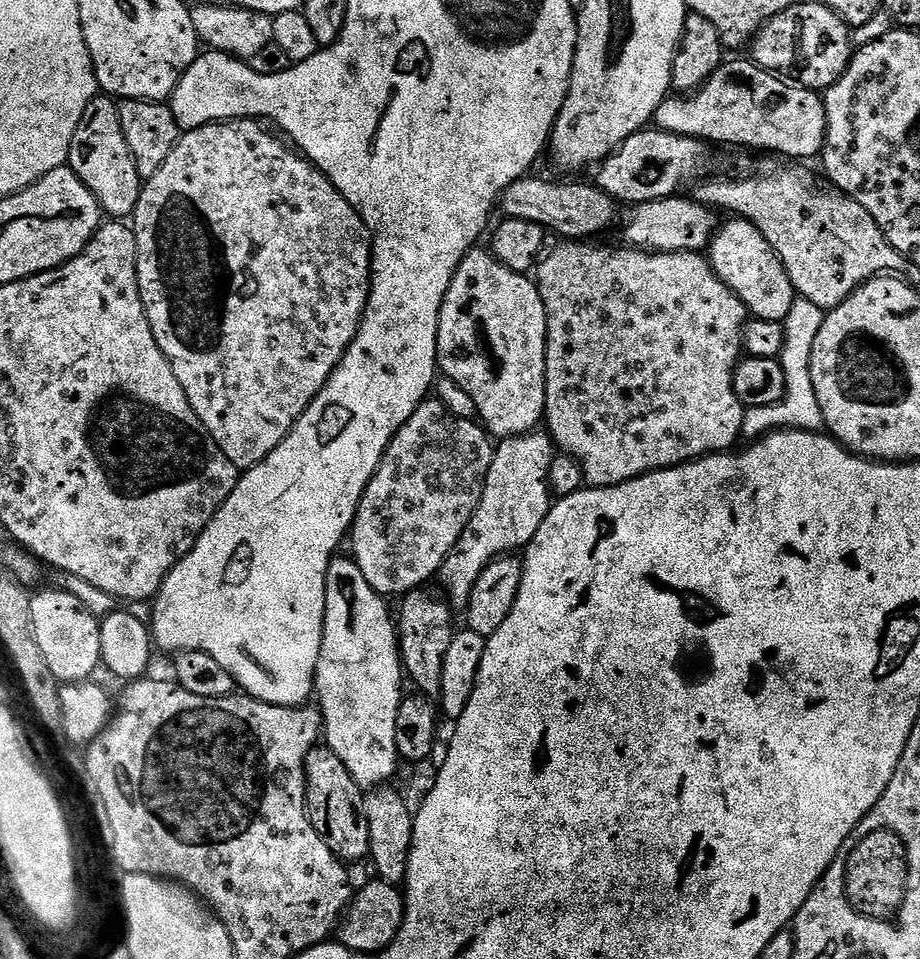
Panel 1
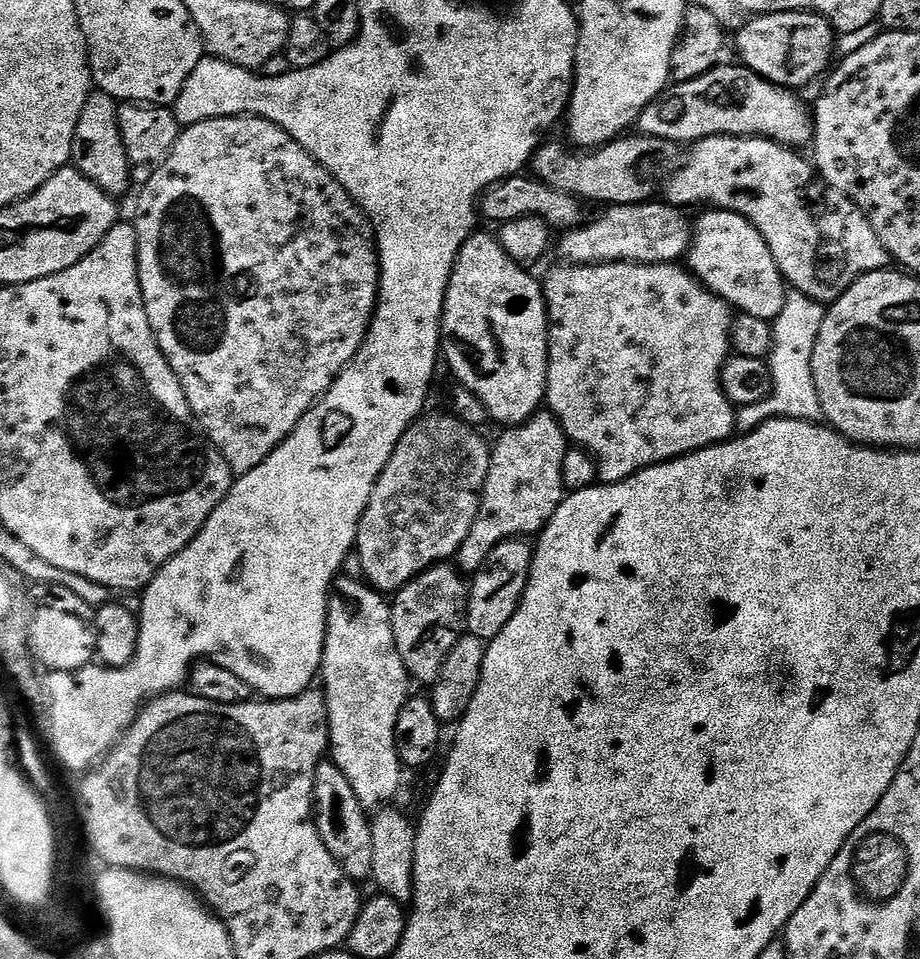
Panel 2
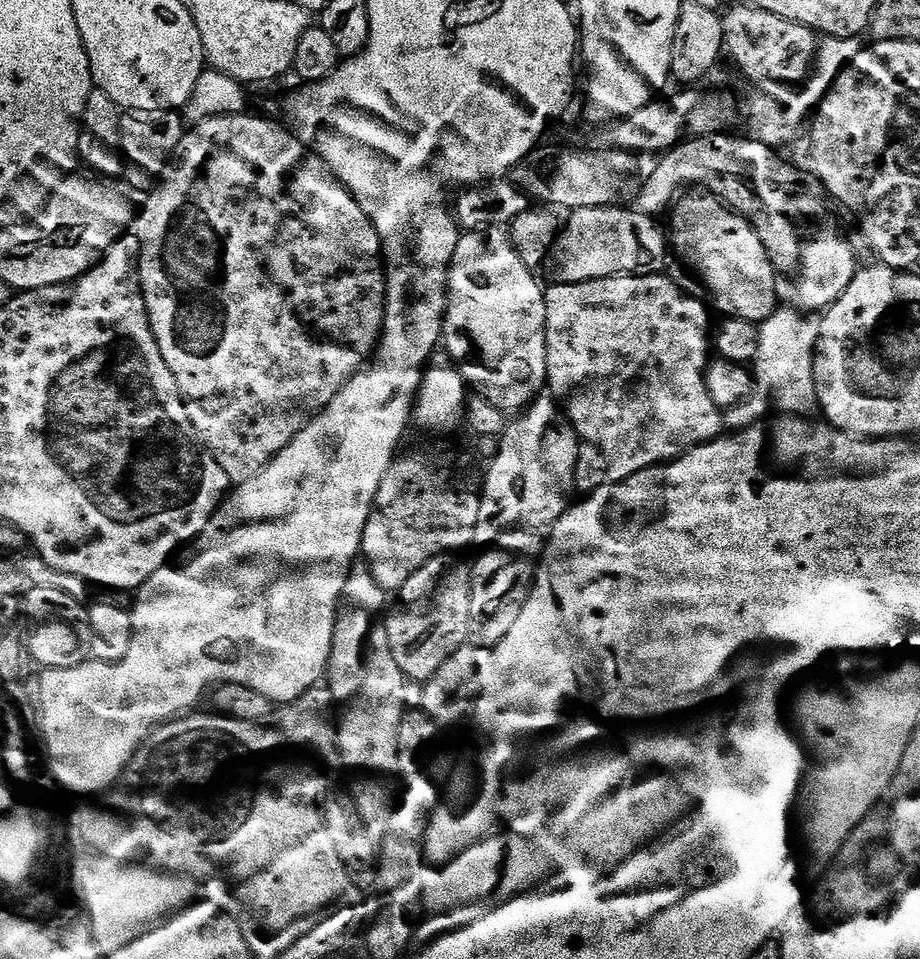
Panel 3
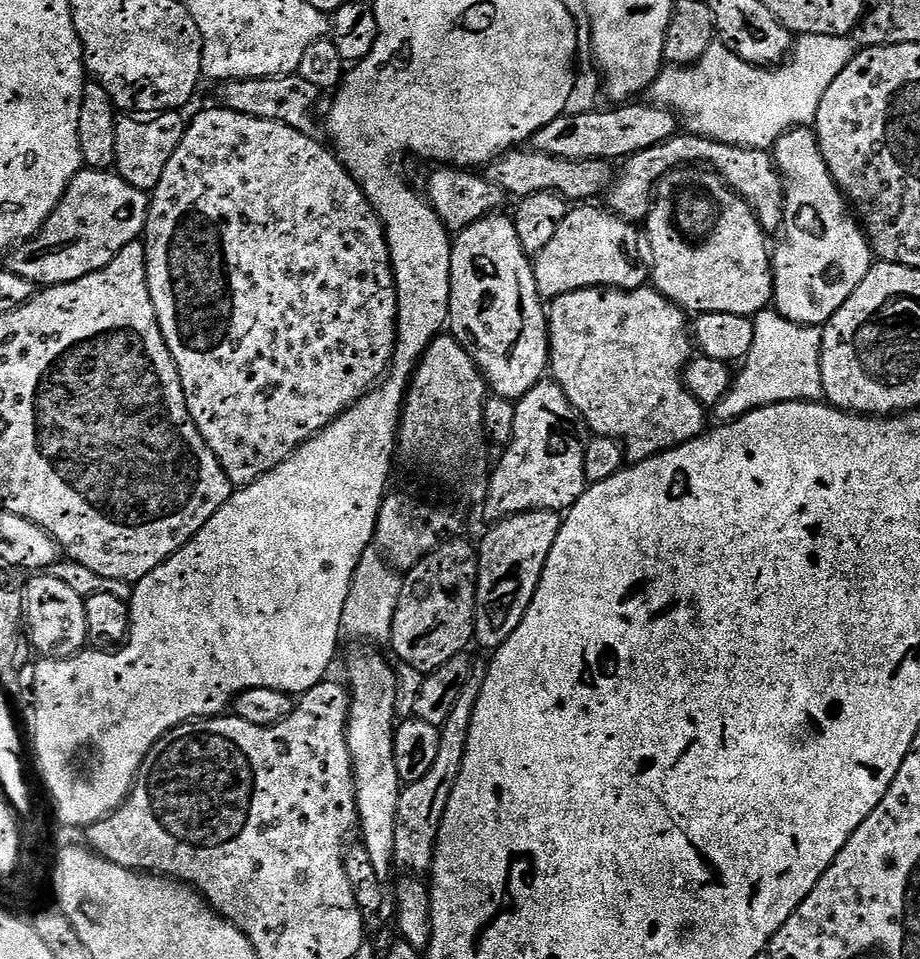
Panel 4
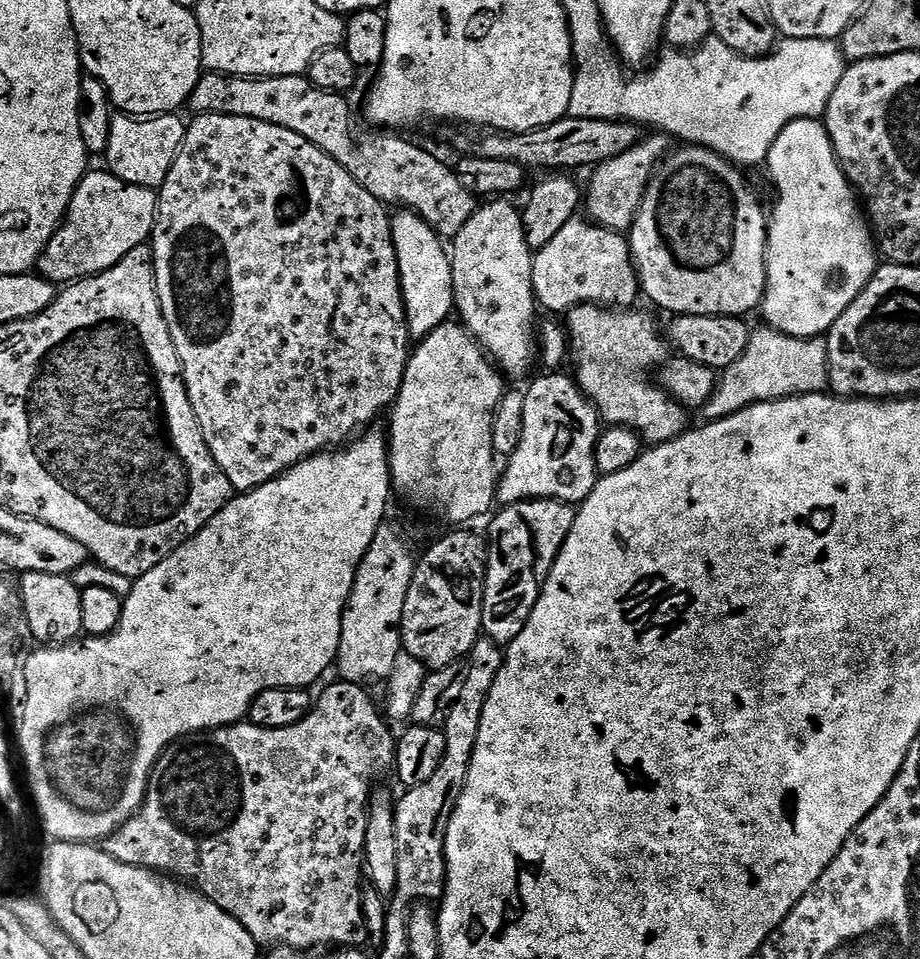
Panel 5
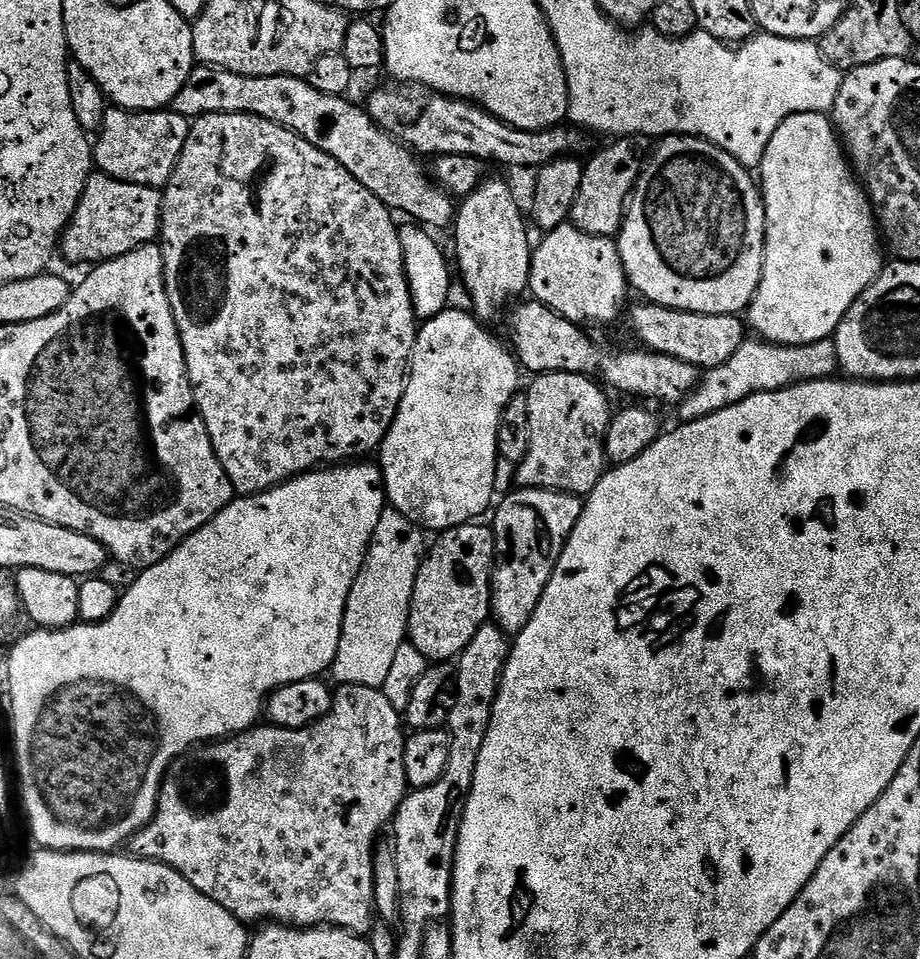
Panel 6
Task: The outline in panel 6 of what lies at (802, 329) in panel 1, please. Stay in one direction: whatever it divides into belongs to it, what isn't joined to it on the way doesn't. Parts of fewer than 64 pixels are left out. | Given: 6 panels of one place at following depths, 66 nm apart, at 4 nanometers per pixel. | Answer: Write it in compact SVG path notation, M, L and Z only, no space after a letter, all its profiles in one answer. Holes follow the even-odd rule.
M748 338L742 346L738 346L738 350L734 350L731 358L726 358L726 362L722 362L722 366L709 368L701 375L696 389L678 405L681 416L679 419L689 424L706 418L718 410L726 410L759 392L777 392L783 388L790 388L794 384L804 384L808 380L827 380L835 377L837 372L835 339L819 340L813 344L769 344L766 340Z

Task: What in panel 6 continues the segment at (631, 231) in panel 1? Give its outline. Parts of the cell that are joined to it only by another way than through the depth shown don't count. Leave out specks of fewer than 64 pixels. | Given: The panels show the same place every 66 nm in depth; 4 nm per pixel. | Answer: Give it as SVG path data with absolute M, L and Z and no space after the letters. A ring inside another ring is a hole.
M571 222L558 226L543 239L532 250L528 287L534 299L581 326L614 323L630 293L619 243L606 236L586 234Z

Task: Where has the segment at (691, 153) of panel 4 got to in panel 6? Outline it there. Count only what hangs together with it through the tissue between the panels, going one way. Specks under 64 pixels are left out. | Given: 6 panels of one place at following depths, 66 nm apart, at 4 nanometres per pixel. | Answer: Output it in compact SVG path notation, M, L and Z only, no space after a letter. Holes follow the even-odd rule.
M626 136L605 144L608 145L601 152L594 153L584 164L582 186L578 186L578 198L574 198L570 220L586 234L612 238L619 233L624 210L654 144L647 136Z

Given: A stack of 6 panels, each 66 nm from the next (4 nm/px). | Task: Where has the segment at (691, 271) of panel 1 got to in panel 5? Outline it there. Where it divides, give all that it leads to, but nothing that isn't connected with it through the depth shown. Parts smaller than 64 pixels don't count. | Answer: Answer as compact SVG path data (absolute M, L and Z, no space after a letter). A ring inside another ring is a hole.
M579 304L571 309L566 316L570 360L576 363L576 383L596 407L601 421L608 426L631 428L640 433L645 445L655 446L689 431L690 412L655 379L648 380L648 372L655 373L668 359L670 348L665 337L660 337L655 318L648 312L634 311L599 304Z

